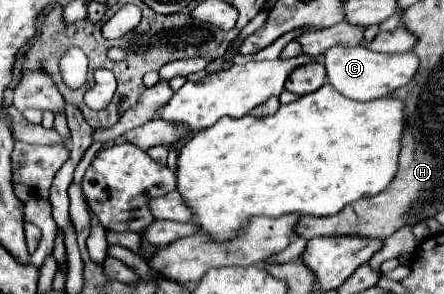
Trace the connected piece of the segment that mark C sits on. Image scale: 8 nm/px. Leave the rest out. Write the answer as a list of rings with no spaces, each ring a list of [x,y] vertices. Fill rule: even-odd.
[[[334,46],[334,48],[326,50],[324,60],[326,60],[328,82],[342,96],[346,96],[350,100],[360,100],[360,102],[390,96],[396,88],[406,86],[418,70],[418,56],[414,52],[380,54],[380,52],[372,52],[368,48],[362,48],[362,46],[354,46],[354,48]]]

